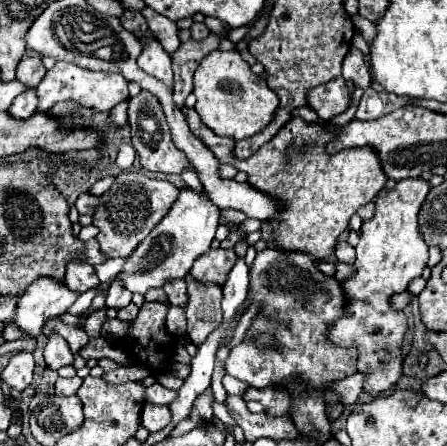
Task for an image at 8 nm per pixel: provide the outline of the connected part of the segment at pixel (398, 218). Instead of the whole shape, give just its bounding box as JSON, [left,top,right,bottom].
[326,179,428,397]

